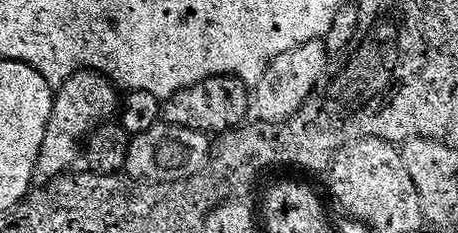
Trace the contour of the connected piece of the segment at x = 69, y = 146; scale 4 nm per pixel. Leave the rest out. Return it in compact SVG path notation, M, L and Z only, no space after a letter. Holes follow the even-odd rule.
M80 69L68 81L58 86L51 117L47 121L45 143L39 152L37 173L40 178L54 179L70 170L81 157L81 142L93 130L110 120L120 108L121 97L111 78L93 69ZM80 140L80 141L79 141ZM71 165L71 166L70 166Z

